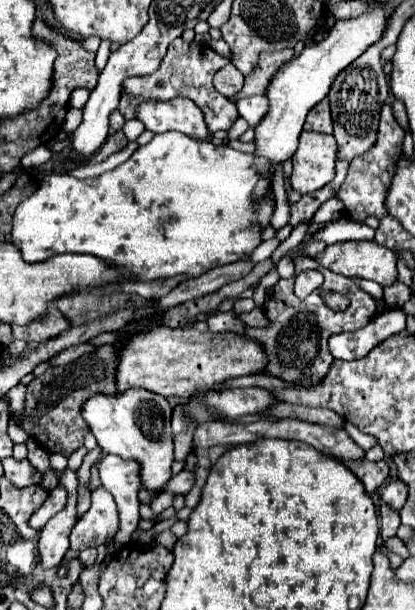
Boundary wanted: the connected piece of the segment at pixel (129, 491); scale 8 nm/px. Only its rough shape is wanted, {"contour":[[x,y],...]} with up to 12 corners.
{"contour":[[107,454],[99,478],[119,506],[117,542],[139,524],[137,464]]}

